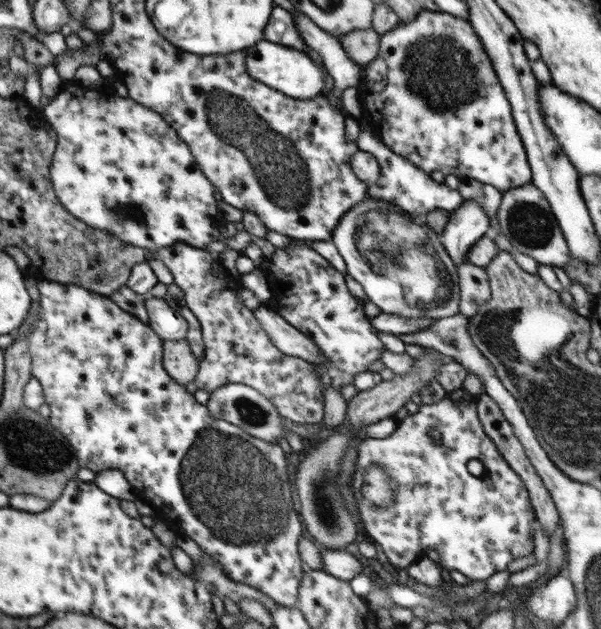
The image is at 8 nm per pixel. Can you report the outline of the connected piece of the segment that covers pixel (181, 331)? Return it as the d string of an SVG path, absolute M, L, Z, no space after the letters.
M147 294L145 307L148 313L147 324L162 340L177 341L186 339L188 321L163 298Z

